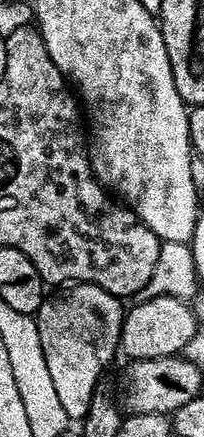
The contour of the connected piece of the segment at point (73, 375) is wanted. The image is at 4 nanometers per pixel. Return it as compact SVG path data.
M76 283L64 291L67 291L64 295L44 298L35 324L57 397L68 405L86 405L100 386L103 370L114 361L115 351L117 355L120 350L125 307L119 304L120 296L111 295L92 283Z

